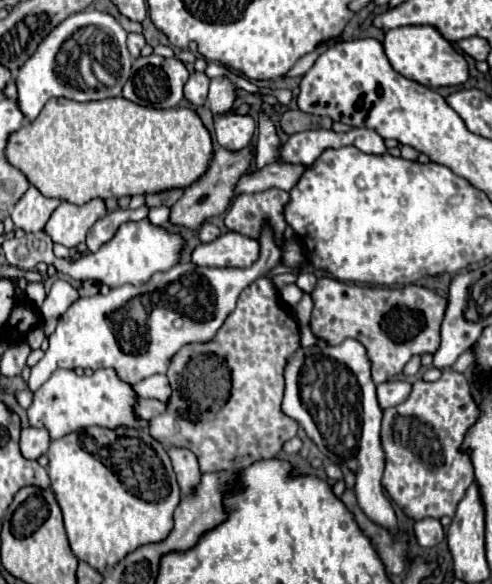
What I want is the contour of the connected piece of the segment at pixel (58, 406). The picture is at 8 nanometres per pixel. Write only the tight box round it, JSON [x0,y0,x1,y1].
[27,370,147,440]

